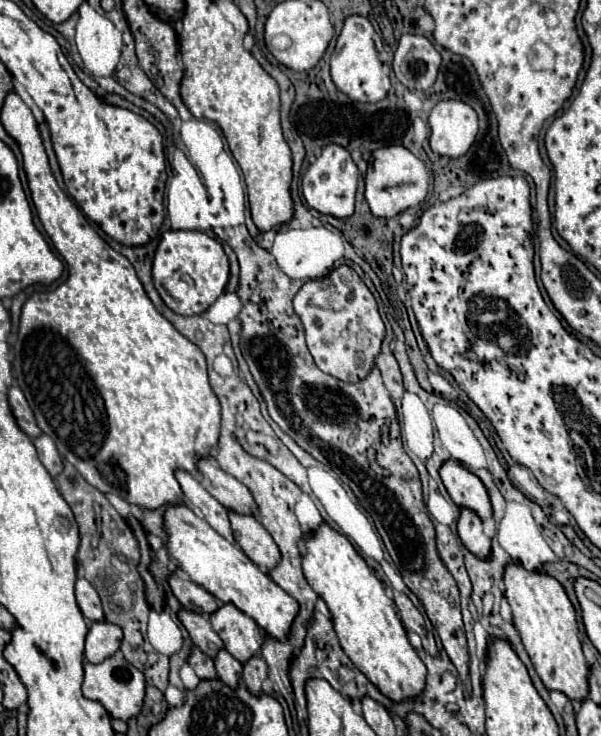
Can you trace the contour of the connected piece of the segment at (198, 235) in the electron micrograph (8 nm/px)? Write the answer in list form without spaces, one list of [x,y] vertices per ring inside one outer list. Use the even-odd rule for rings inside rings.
[[[165,231],[153,259],[153,281],[165,305],[179,315],[201,315],[225,291],[229,261],[219,241],[201,231]]]

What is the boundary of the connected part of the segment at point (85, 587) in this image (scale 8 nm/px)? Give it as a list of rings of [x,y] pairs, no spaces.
[[[77,577],[75,597],[77,597],[77,605],[79,605],[81,613],[83,613],[87,619],[91,619],[91,621],[103,621],[101,599],[99,599],[97,591],[93,589],[93,585],[91,585],[87,579]]]

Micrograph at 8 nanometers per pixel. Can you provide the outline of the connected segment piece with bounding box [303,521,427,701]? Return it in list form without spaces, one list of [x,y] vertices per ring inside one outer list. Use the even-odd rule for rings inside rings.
[[[325,521],[303,537],[303,573],[311,589],[327,603],[335,633],[347,657],[367,679],[389,699],[403,701],[419,697],[425,687],[425,663],[411,647],[405,627],[397,617],[395,603],[389,599],[385,585],[365,559],[355,551],[351,541],[331,529]]]

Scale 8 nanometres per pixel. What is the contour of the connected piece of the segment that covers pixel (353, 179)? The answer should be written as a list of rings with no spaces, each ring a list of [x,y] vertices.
[[[327,145],[321,157],[317,157],[317,161],[307,169],[303,177],[303,195],[307,203],[319,213],[345,219],[345,217],[351,217],[355,209],[357,181],[359,181],[359,171],[351,155],[347,153],[347,149],[343,149],[341,145]]]

